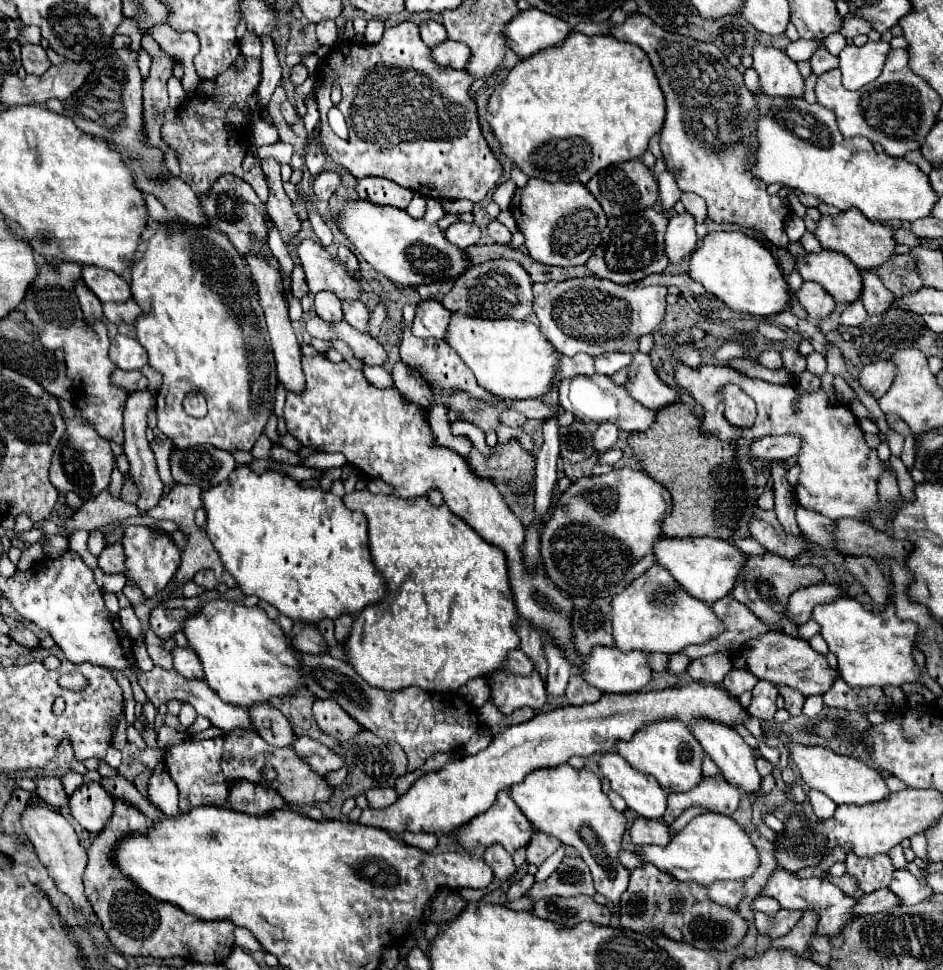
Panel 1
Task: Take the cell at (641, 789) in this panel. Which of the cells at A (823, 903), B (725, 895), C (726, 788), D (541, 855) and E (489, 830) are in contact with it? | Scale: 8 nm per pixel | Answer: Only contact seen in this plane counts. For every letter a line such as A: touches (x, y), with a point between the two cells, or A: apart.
A: apart
B: apart
C: touches (666, 805)
D: apart
E: apart

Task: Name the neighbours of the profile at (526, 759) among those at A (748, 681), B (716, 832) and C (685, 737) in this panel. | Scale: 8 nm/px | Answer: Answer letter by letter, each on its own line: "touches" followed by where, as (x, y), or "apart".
A: touches (728, 692)
B: apart
C: touches (644, 724)

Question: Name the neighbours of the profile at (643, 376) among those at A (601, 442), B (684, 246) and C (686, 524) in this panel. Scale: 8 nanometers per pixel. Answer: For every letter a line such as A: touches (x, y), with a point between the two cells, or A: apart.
A: apart
B: apart
C: touches (665, 405)

